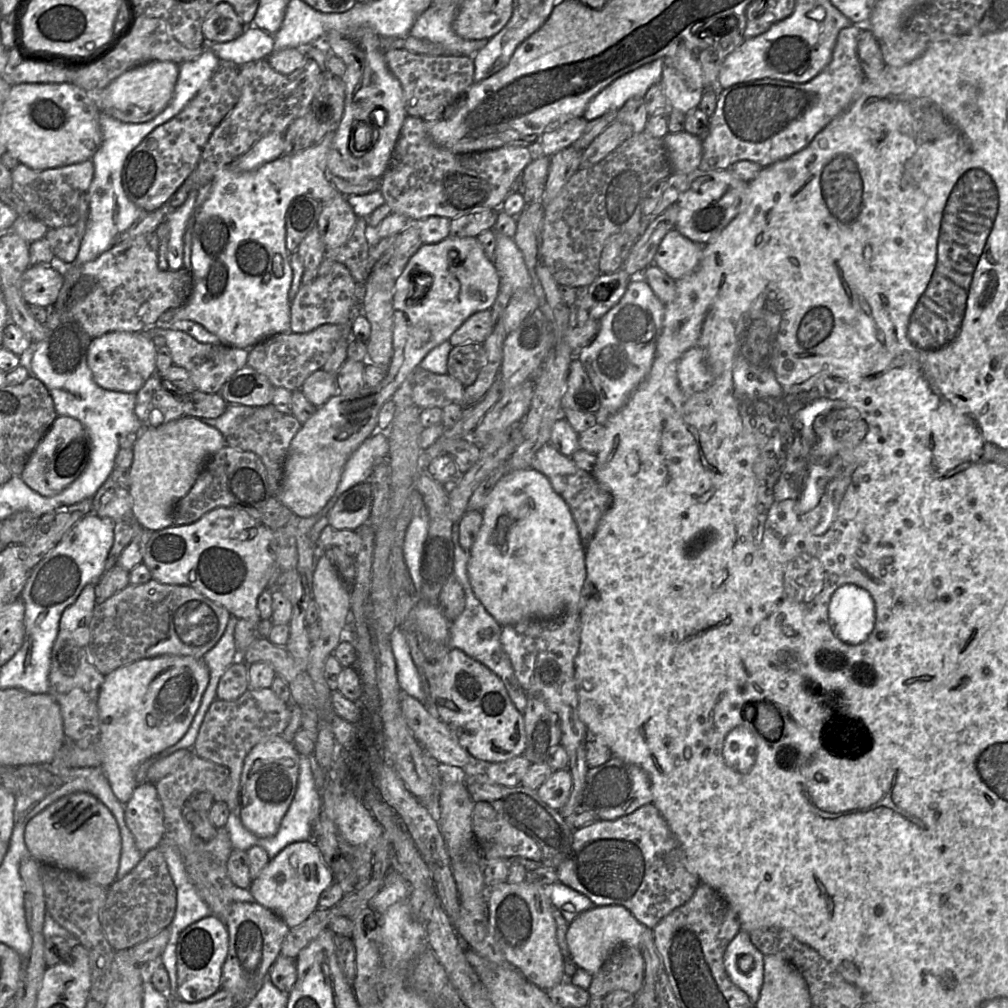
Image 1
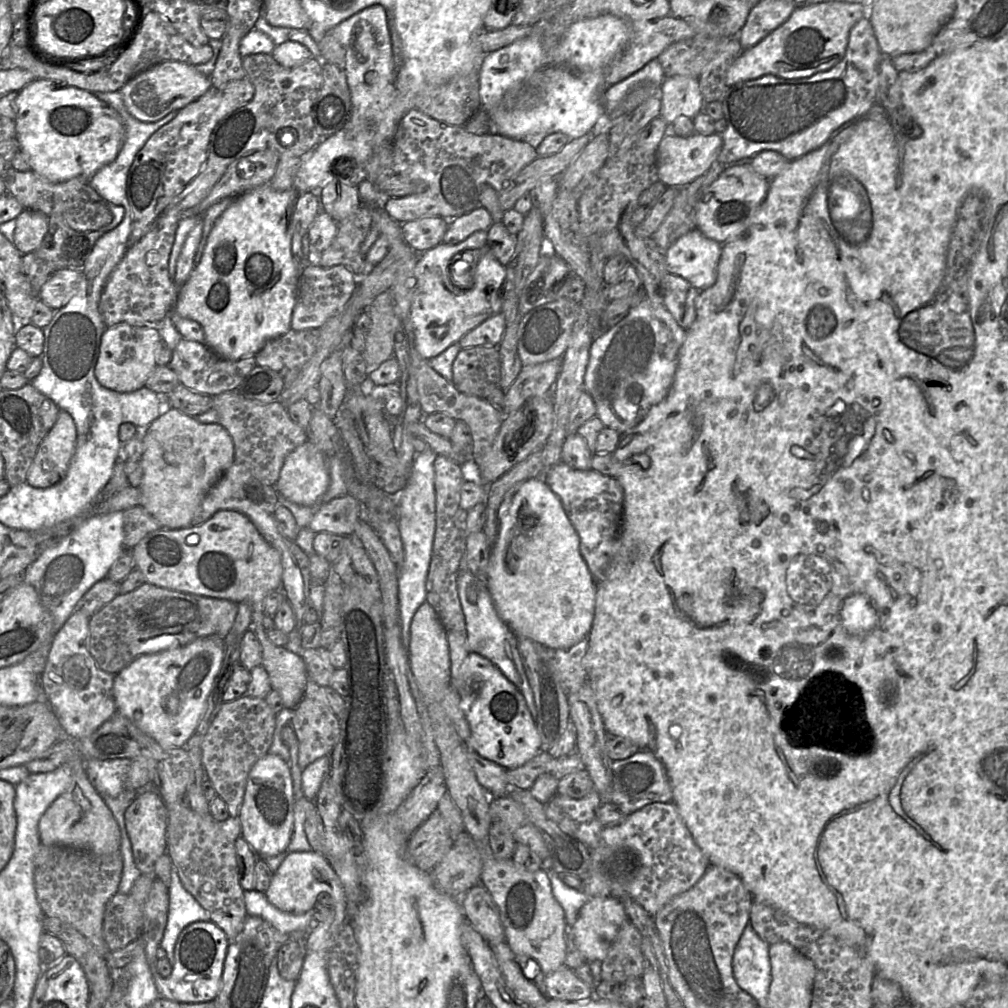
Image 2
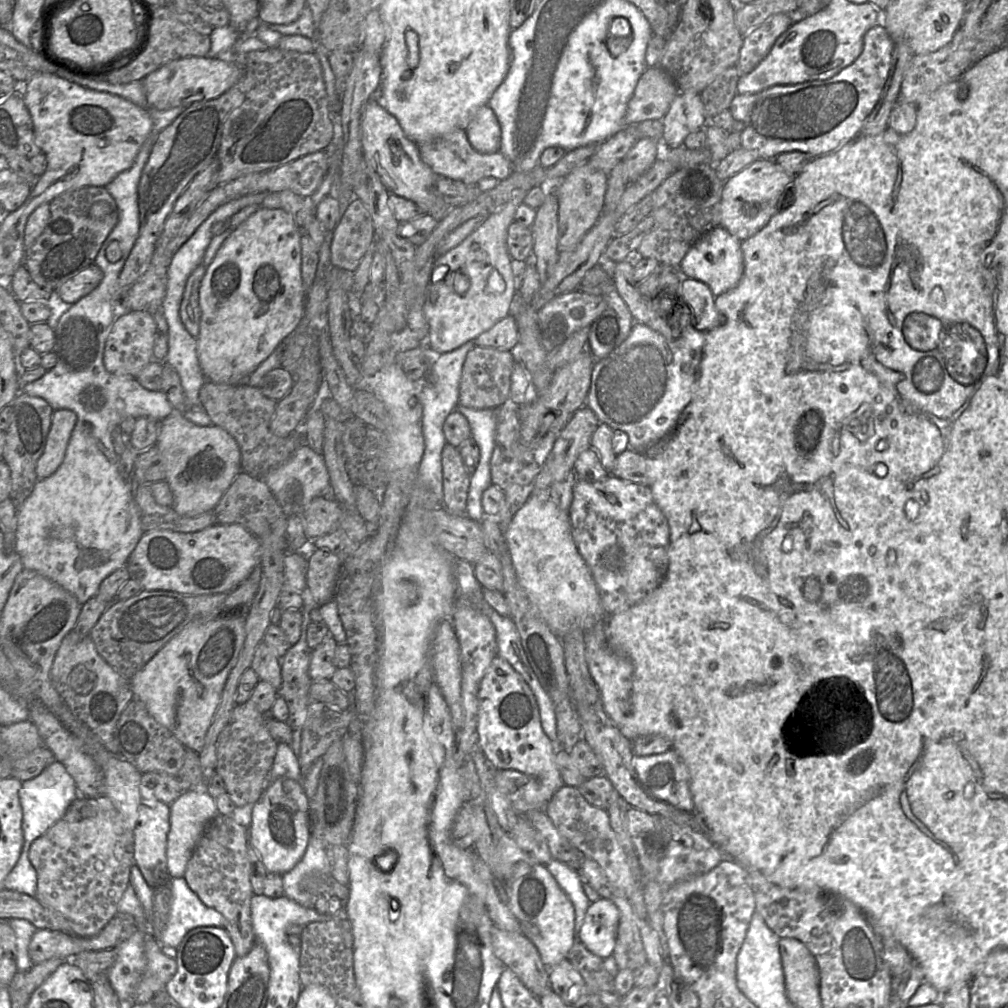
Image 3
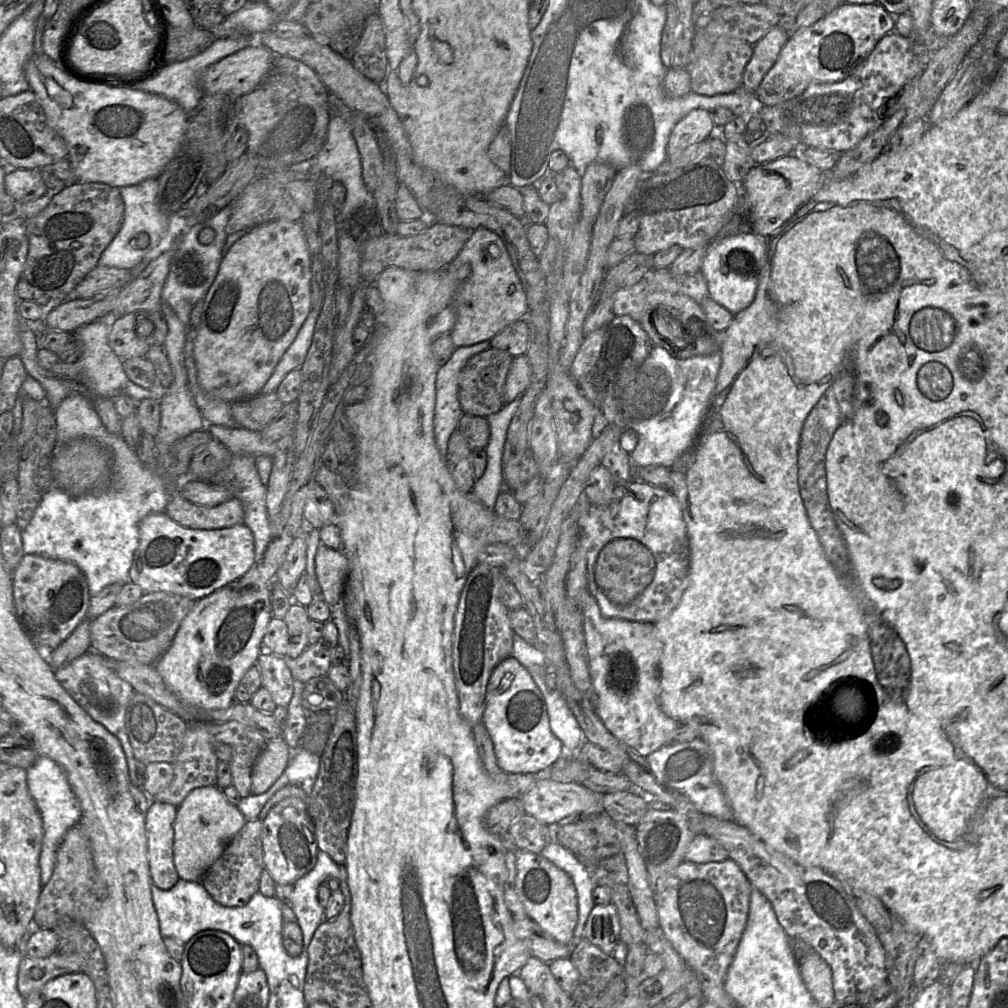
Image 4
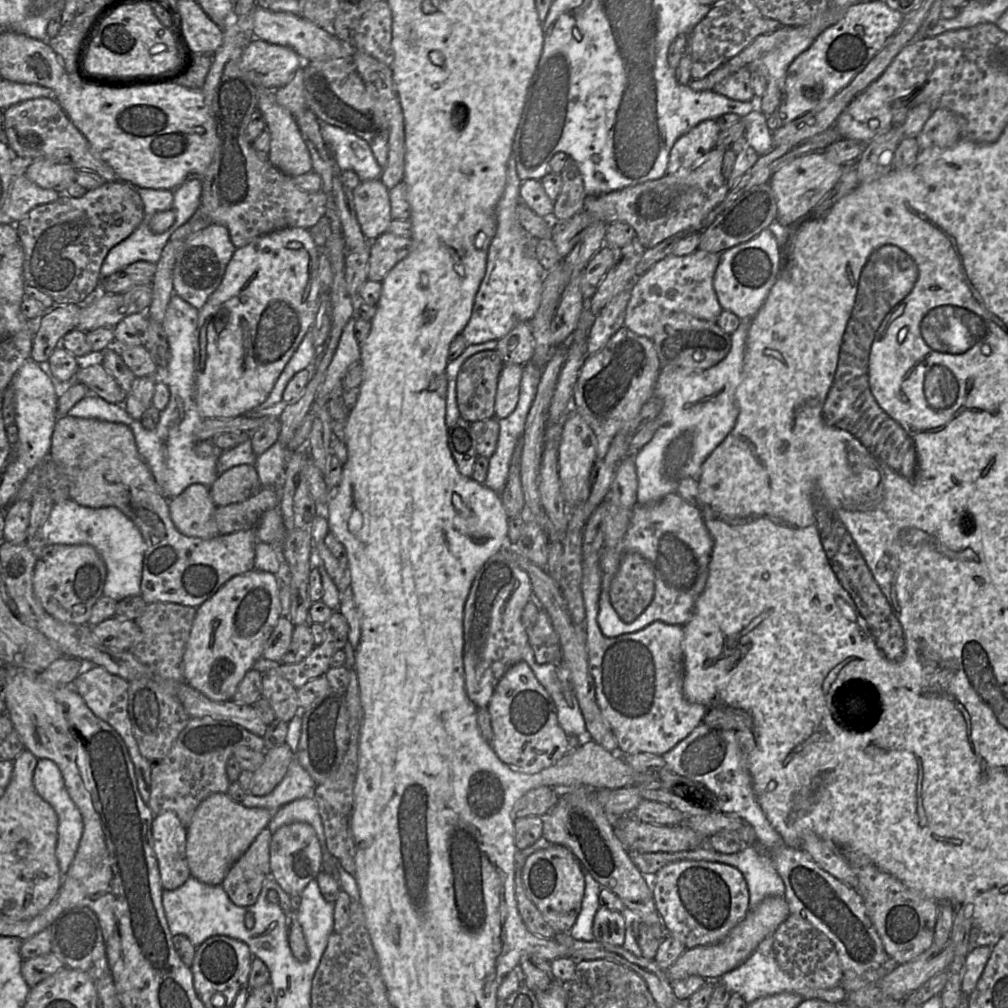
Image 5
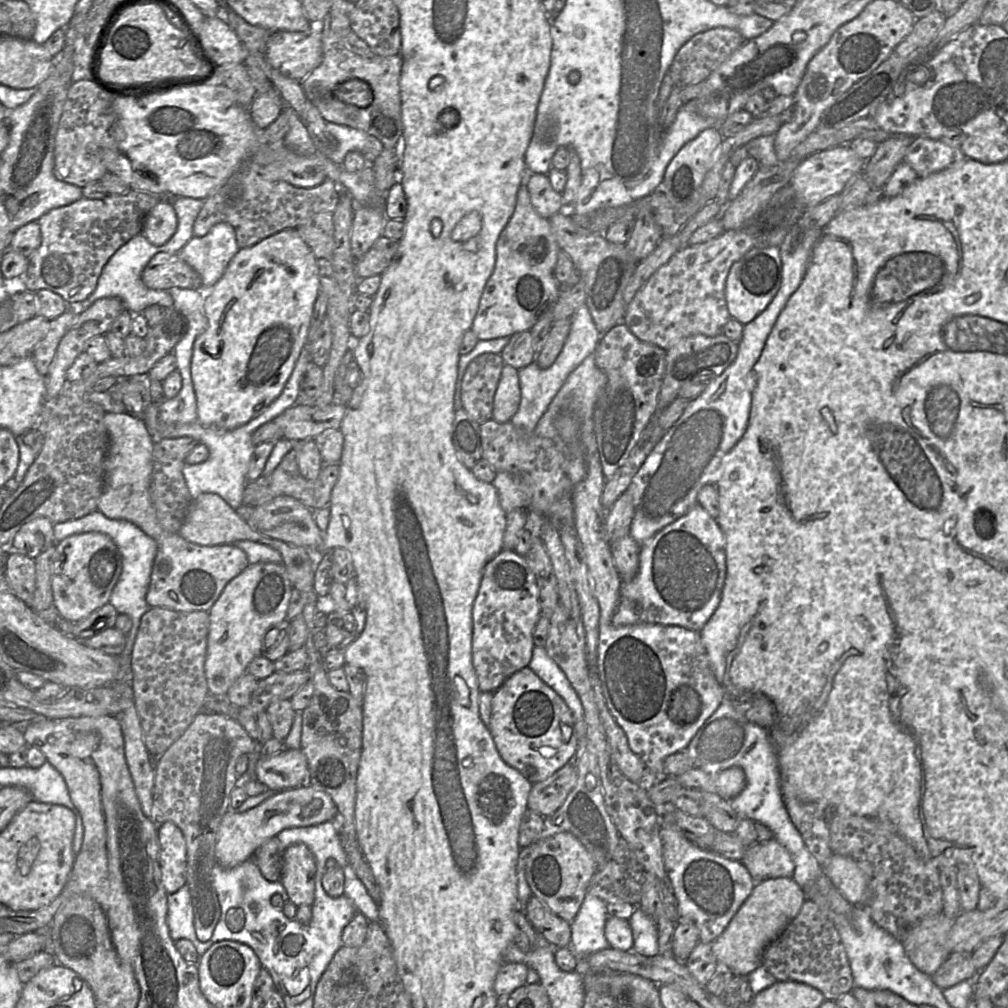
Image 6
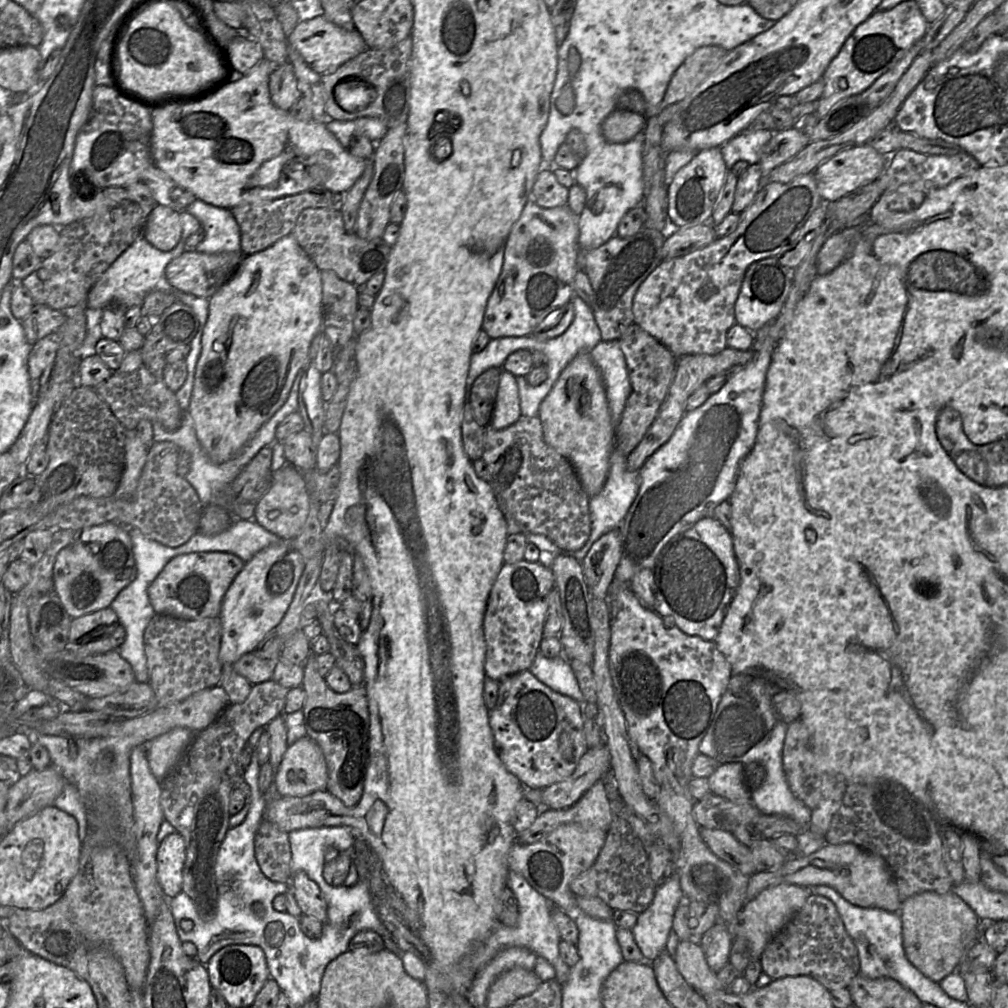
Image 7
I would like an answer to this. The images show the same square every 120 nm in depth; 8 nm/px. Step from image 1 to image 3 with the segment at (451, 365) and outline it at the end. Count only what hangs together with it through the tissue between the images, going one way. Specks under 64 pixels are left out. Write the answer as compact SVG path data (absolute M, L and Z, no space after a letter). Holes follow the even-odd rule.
M474 347L463 363L459 404L472 409L497 408L508 400L514 358L510 351L493 347Z

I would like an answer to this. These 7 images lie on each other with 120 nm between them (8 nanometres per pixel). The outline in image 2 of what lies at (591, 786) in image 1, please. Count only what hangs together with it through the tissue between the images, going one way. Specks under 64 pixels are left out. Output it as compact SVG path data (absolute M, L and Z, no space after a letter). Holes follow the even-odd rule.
M639 751L626 759L614 761L611 769L611 784L605 793L599 795L603 802L618 805L627 813L634 813L655 802L673 803L672 786L667 771L653 753Z

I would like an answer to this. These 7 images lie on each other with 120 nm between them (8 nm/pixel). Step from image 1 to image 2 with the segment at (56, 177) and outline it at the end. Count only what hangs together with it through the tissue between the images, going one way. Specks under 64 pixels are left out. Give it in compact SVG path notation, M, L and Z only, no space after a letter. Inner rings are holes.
M9 166L2 178L7 186L7 192L14 196L24 209L39 211L48 217L59 214L67 225L76 231L98 230L111 223L113 219L111 211L104 204L80 199L81 187L88 183L84 178L75 177L64 182L51 183L32 170L21 172Z

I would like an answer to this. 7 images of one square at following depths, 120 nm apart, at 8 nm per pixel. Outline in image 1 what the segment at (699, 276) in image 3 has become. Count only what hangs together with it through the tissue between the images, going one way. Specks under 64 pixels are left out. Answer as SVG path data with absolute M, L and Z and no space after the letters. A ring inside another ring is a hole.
M674 229L662 239L653 264L674 280L679 280L696 269L702 254L702 245L691 241Z

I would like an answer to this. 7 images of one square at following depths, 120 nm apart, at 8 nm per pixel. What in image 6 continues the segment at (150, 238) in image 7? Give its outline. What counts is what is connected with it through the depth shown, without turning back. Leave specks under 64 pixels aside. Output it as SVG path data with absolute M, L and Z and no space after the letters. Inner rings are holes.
M161 200L145 217L142 234L154 246L162 246L175 234L177 226L177 215L172 203Z

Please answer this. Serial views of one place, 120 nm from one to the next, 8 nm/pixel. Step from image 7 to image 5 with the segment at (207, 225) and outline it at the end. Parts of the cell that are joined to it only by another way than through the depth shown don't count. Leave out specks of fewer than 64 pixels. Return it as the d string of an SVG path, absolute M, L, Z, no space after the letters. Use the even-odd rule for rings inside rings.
M210 224L188 237L175 258L174 293L200 310L221 283L226 267L236 249L230 239L228 229L221 224Z

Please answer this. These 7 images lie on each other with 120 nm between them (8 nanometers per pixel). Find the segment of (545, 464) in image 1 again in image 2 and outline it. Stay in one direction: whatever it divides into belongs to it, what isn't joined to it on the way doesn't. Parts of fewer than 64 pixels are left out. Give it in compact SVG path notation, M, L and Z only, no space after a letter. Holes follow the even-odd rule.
M563 461L544 474L544 481L561 500L580 539L580 550L595 581L604 578L620 550L620 527L624 492L620 483L611 476L593 469L578 470Z

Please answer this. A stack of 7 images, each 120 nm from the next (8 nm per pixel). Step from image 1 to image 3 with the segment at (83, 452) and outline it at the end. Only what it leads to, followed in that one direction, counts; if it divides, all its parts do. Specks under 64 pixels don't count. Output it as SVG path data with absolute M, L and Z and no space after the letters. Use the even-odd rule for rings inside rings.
M68 409L53 412L44 451L36 464L38 480L51 476L62 464L76 423L76 415Z

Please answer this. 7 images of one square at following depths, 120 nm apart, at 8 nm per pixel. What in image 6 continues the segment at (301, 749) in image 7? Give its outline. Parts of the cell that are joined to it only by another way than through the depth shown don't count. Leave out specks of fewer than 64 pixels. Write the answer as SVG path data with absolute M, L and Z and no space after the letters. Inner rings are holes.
M284 747L279 753L261 757L255 768L256 779L269 790L281 791L309 783L309 769L301 749Z

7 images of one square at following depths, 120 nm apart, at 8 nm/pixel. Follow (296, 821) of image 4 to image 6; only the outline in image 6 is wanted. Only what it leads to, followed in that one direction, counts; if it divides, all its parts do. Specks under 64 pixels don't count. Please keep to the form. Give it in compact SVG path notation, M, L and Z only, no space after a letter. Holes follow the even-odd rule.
M303 843L288 846L283 853L280 882L289 899L297 906L311 906L315 897L316 861Z

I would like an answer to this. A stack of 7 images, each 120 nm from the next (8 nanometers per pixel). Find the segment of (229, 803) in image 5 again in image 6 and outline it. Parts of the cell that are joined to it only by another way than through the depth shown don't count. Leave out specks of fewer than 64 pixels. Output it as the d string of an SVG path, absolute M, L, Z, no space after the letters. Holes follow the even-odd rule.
M309 783L278 791L245 812L229 810L224 815L217 834L216 862L224 868L233 868L252 857L266 840L277 836L282 830L332 821L337 814L338 809L331 796Z

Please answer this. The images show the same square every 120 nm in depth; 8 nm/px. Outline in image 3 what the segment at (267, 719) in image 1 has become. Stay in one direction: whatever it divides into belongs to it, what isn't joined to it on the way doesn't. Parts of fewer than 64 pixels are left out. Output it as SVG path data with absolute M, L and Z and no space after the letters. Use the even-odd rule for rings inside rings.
M250 700L236 704L227 725L217 738L215 771L222 777L225 792L236 807L254 804L268 786L268 774L274 762L278 743L266 727L267 715L269 714L261 713Z

